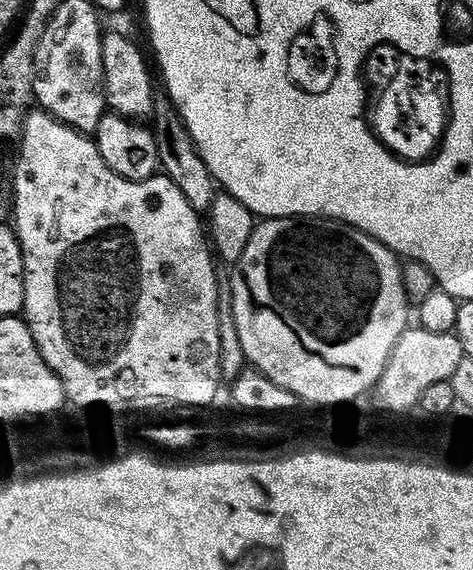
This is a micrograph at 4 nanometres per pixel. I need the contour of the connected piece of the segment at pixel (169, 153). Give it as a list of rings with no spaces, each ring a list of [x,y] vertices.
[[[160,90],[153,95],[152,116],[154,121],[156,120],[156,124],[154,123],[154,135],[159,171],[168,176],[170,182],[174,182],[174,186],[178,186],[178,190],[182,190],[182,195],[186,198],[186,202],[190,202],[190,206],[194,206],[196,212],[207,213],[212,200],[217,196],[218,185],[210,174],[206,162],[202,162],[202,158],[196,149],[196,144],[190,138],[190,134],[184,125],[184,120],[172,105],[172,100],[168,97],[167,92]]]

